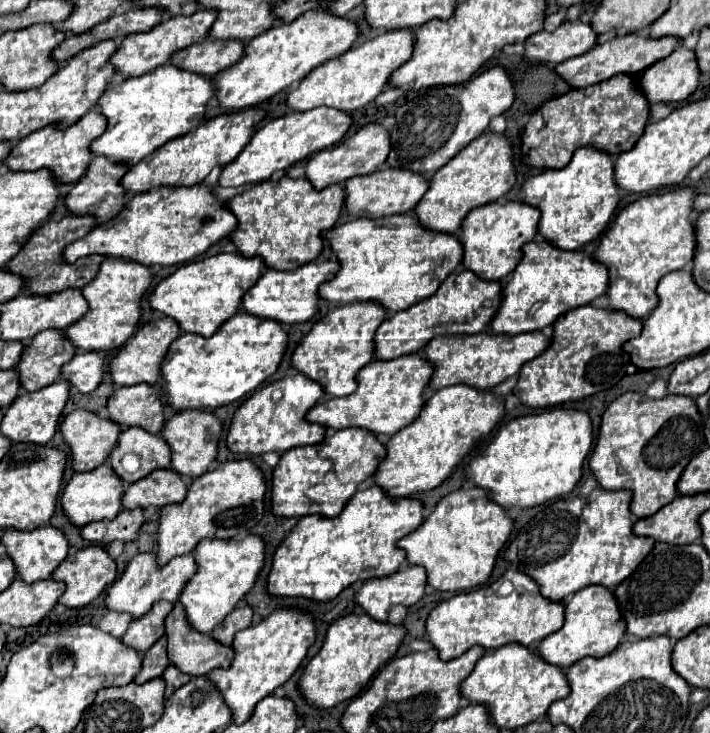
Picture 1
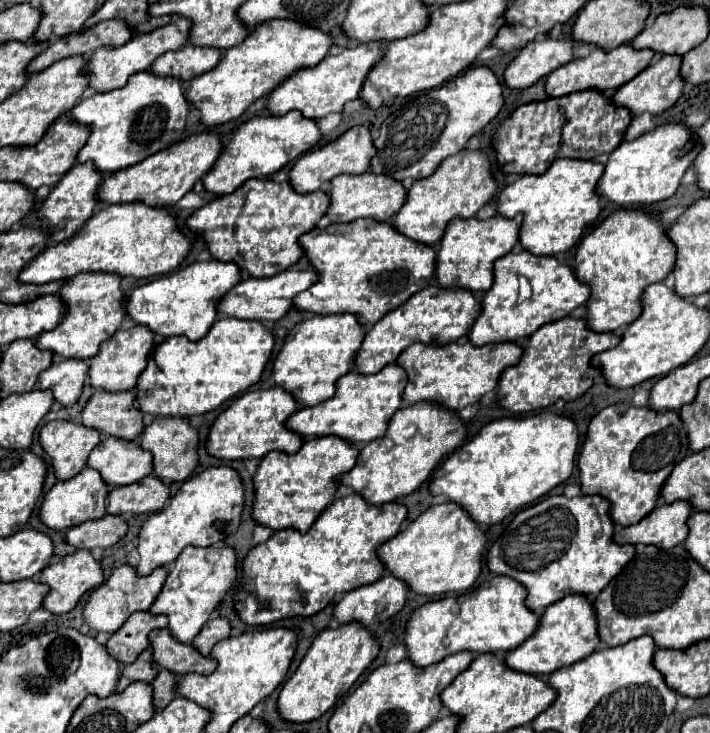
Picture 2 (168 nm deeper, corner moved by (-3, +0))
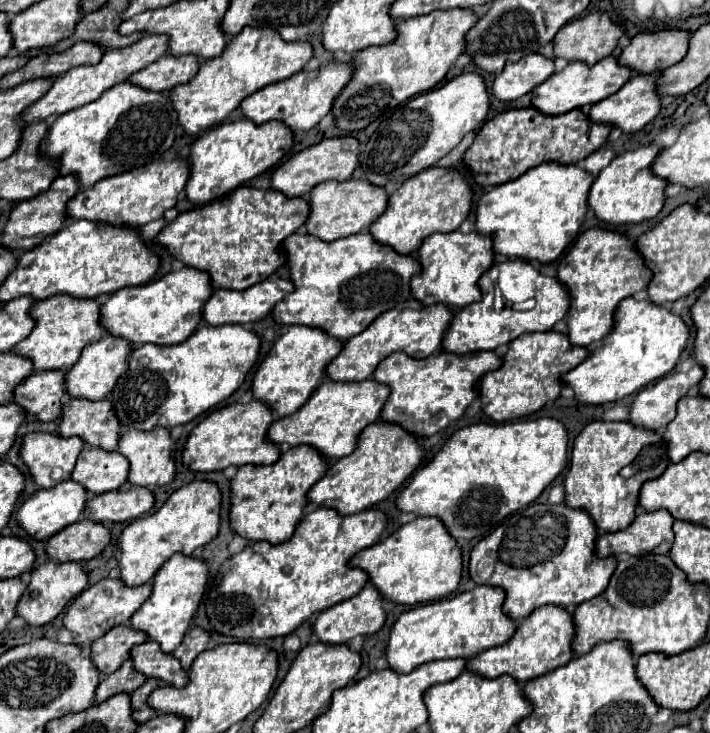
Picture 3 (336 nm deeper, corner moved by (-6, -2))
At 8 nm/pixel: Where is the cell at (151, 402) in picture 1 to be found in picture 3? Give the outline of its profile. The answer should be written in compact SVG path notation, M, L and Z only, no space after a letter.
M71 400L63 408L61 436L79 436L91 446L117 450L121 424L109 400Z

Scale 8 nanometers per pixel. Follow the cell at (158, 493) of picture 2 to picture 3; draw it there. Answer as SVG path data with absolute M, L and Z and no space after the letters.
M123 484L121 488L105 494L97 494L87 502L85 518L93 522L129 522L149 512L155 504L155 496L149 488L139 488L135 484Z

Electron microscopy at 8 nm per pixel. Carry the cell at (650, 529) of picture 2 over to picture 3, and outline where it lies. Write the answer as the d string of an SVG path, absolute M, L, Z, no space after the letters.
M667 510L641 512L631 528L613 534L601 534L597 540L597 556L607 558L623 552L633 556L639 556L643 552L667 554L675 540L673 524L675 518Z

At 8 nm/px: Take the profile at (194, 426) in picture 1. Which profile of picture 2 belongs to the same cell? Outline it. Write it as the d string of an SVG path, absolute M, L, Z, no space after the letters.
M158 416L148 424L138 438L138 444L142 450L148 450L152 454L152 474L164 482L182 482L190 476L190 472L198 464L198 432L190 428L186 418L168 418L168 416Z

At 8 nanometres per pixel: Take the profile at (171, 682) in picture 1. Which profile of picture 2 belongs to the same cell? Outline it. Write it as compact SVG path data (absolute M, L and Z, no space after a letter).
M160 670L156 680L152 682L152 688L154 688L154 694L152 694L152 700L154 700L154 708L156 710L164 710L176 696L174 688L176 688L176 676L168 670Z

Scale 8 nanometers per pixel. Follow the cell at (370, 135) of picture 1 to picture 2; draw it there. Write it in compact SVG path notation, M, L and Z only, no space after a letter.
M354 126L354 128L346 130L342 136L338 136L336 140L328 142L326 146L320 146L320 148L316 148L312 152L302 154L296 160L296 164L292 166L292 170L290 170L290 184L292 184L292 188L296 192L316 192L338 174L360 174L360 172L366 172L366 168L370 166L370 158L374 154L376 154L376 148L372 144L368 128Z

